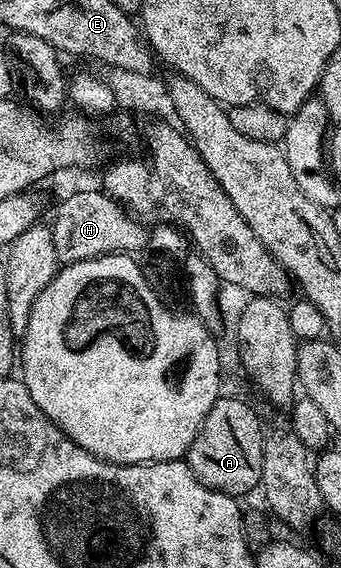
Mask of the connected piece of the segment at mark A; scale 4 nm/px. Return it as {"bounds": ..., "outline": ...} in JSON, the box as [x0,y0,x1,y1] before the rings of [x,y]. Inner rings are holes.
{"bounds":[184,397,262,497],"outline":[[[219,397],[212,409],[208,409],[208,417],[204,417],[202,428],[184,456],[194,476],[205,487],[235,497],[243,497],[261,484],[262,423],[244,400],[242,397]]]}

